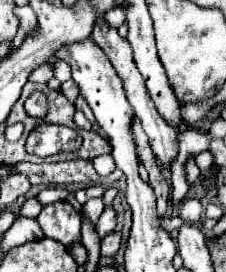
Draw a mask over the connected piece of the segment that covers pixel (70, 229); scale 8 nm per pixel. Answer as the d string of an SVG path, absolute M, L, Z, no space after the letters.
M54 202L44 206L36 220L48 238L64 246L70 246L80 238L80 214L68 202Z

